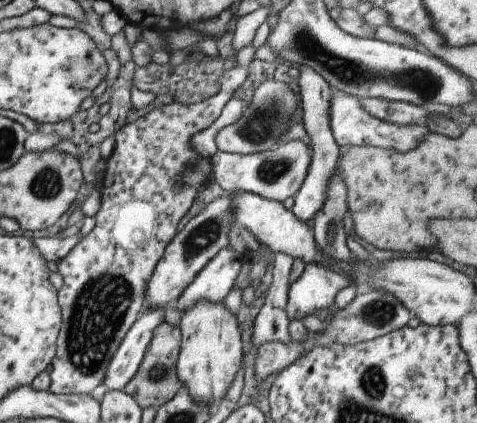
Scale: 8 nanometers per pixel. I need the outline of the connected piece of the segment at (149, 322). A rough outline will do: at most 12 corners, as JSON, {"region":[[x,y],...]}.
{"region":[[142,311],[111,358],[101,382],[123,391],[165,316]]}

